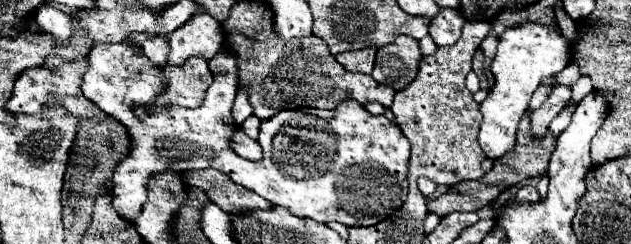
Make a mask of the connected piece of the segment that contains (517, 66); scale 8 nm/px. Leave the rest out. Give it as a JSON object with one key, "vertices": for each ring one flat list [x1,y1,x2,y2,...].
{"vertices":[[524,23,518,27,506,29,498,37,498,51,492,61,492,75,494,75,494,89,484,99,482,115,484,121,480,125,480,147,490,159,498,159,512,149,516,143,516,129,518,123,528,109,530,97,540,85,542,79,556,75,562,71,570,61,570,45,568,39,556,27,546,27,540,23]]}

